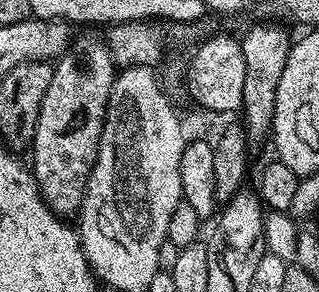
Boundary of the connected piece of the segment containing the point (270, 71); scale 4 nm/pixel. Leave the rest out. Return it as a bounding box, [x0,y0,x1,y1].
[241,23,293,145]

